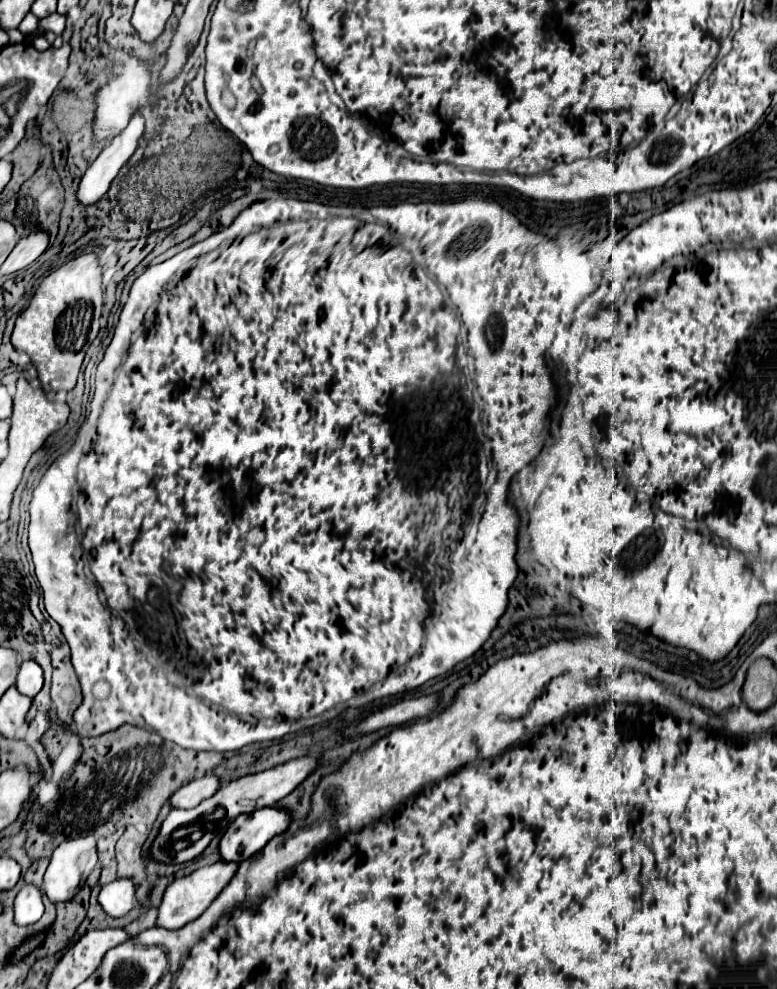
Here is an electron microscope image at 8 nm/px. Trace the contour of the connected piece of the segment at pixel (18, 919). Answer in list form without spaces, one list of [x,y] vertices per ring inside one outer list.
[[[24,885],[14,899],[14,923],[32,925],[42,917],[42,913],[42,889],[36,885]]]

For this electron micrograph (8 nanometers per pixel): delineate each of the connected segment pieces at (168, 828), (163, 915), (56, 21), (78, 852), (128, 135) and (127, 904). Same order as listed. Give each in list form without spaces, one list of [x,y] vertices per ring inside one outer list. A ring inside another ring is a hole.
[[[306,755],[300,759],[292,759],[284,765],[276,765],[262,773],[246,775],[226,783],[212,799],[204,799],[204,803],[200,803],[194,809],[172,809],[162,823],[160,835],[152,843],[150,855],[162,863],[184,863],[198,857],[210,845],[210,841],[218,833],[222,833],[228,827],[228,823],[232,823],[232,819],[236,819],[242,813],[276,805],[280,799],[290,795],[312,771],[316,771],[318,765],[320,765],[320,757]]]
[[[218,861],[214,865],[200,867],[194,873],[176,879],[164,893],[164,899],[160,905],[160,915],[158,915],[158,925],[164,929],[180,929],[186,923],[198,919],[212,905],[212,901],[224,891],[224,887],[232,881],[236,871],[238,871],[238,863]]]
[[[52,13],[52,15],[44,17],[44,19],[40,19],[40,21],[38,21],[38,27],[44,29],[44,31],[52,31],[54,35],[60,35],[60,33],[64,31],[64,21],[66,21],[64,15]]]
[[[92,835],[68,839],[56,847],[44,875],[44,891],[52,903],[72,899],[88,871],[96,865],[96,839]]]
[[[134,115],[128,127],[118,137],[114,137],[106,149],[102,149],[102,153],[88,167],[86,175],[80,181],[80,187],[76,193],[80,207],[90,207],[108,193],[122,165],[136,151],[142,131],[144,131],[144,119],[140,119],[140,115]]]
[[[118,877],[102,887],[98,901],[110,917],[124,917],[136,907],[136,885],[130,877]]]

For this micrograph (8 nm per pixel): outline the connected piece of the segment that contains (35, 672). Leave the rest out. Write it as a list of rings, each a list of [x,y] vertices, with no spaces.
[[[32,659],[22,661],[20,671],[18,671],[18,679],[16,679],[16,687],[20,689],[20,693],[28,695],[28,697],[36,697],[40,693],[42,685],[44,685],[42,667]]]

